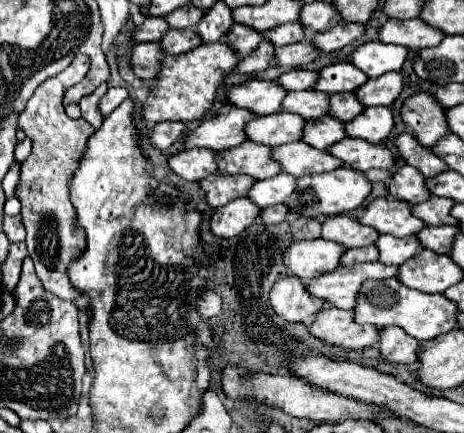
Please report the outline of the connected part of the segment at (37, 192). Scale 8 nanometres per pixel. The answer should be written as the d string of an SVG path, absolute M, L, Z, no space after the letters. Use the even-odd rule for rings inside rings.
M78 54L64 72L40 84L26 108L18 114L18 130L34 140L32 154L22 162L20 184L16 186L16 194L22 202L22 220L28 232L26 246L44 288L48 292L58 292L64 300L78 300L82 296L68 278L70 262L78 260L82 250L86 250L86 232L76 226L76 210L70 200L70 180L78 170L94 128L86 120L68 118L62 106L62 96L86 76L88 66L88 56Z

